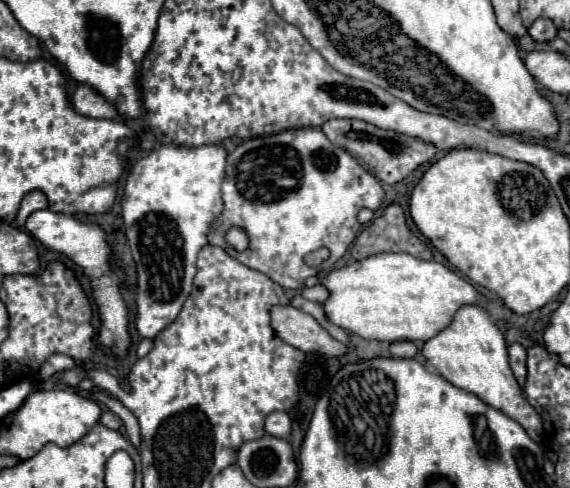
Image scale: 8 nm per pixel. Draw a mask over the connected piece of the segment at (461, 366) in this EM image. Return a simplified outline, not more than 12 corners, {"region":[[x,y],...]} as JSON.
{"region":[[462,306],[420,352],[538,442],[542,420],[486,308]]}

